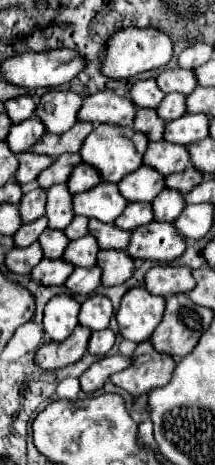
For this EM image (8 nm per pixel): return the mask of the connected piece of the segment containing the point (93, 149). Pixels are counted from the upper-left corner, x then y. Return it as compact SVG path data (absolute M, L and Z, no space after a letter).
M101 124L101 126L95 126L95 130L85 138L79 154L81 154L83 162L87 162L99 170L103 180L117 184L123 176L127 176L129 172L137 170L143 164L143 154L147 150L147 144L149 144L149 140L141 132L133 132L131 128L121 128L121 126L113 126L113 124Z

